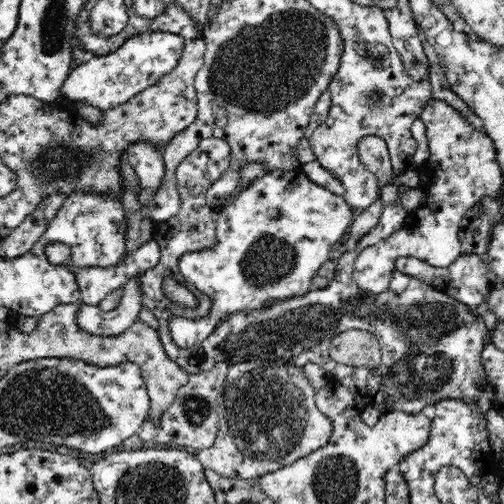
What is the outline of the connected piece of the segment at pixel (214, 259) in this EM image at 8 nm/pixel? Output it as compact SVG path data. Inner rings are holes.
M272 170L250 182L238 196L222 210L218 210L216 244L206 250L184 253L180 257L177 274L190 287L197 288L212 299L212 308L206 316L190 320L172 316L168 330L178 348L190 348L203 342L216 326L232 314L260 310L276 300L296 298L310 291L320 266L329 260L330 250L341 246L340 238L348 230L354 214L343 196L318 186L298 170Z

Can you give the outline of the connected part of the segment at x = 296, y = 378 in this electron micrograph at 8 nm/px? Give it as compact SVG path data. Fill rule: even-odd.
M256 360L230 365L223 391L226 424L240 456L232 456L230 460L224 460L224 456L197 456L205 469L226 478L257 479L308 456L330 440L332 421L318 410L315 403L316 389L303 374L302 367L290 366L283 360Z

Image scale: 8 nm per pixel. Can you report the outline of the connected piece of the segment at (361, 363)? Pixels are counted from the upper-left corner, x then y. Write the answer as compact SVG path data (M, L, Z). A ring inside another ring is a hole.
M356 329L334 336L329 355L339 364L350 367L366 367L376 372L381 362L381 348L370 332Z

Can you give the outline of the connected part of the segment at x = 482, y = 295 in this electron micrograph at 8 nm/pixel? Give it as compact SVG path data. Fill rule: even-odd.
M462 253L450 266L442 268L430 266L427 262L415 256L400 257L396 259L395 269L402 274L421 280L428 286L433 286L433 288L448 296L452 296L456 301L470 307L473 312L479 304L487 300L486 294L491 292L492 282L495 280L491 276L491 268L477 254Z

